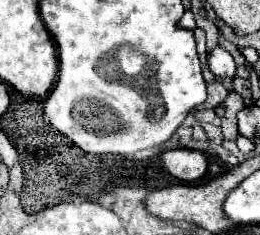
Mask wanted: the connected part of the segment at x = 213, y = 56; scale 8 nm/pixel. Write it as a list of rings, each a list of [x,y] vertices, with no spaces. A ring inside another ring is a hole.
[[[215,46],[209,54],[207,54],[207,68],[211,74],[215,74],[217,78],[233,78],[235,76],[235,60],[233,56],[221,48]]]

